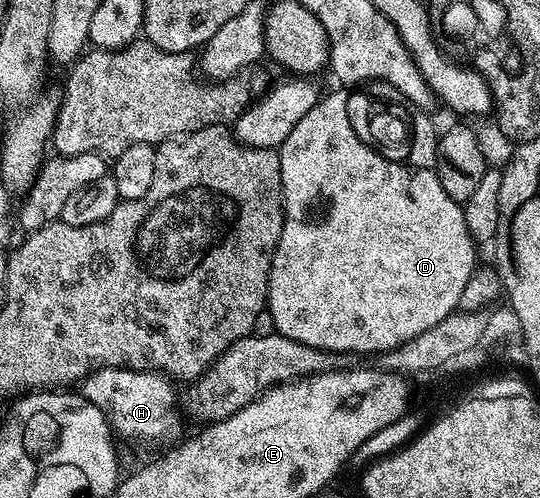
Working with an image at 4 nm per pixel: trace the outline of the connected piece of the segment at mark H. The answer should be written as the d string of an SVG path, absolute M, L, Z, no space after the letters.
M103 368L98 372L92 372L87 378L82 381L82 394L90 402L94 402L94 406L98 406L98 410L102 410L102 414L107 418L109 425L117 433L120 432L128 440L172 440L171 442L176 442L181 439L180 436L180 412L176 409L176 388L171 379L165 376L163 372L135 372L129 368Z

